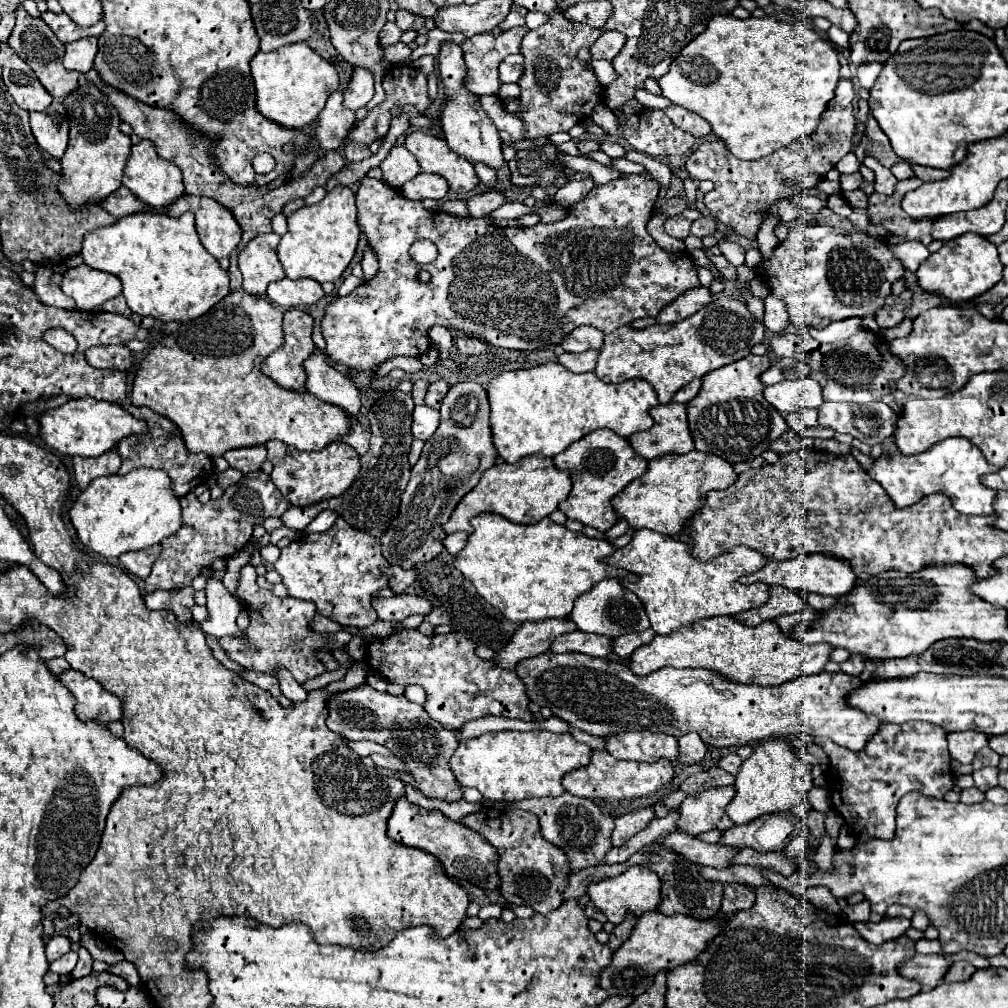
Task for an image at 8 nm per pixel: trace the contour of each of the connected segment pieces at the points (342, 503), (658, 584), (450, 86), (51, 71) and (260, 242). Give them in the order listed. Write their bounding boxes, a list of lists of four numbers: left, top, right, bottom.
[[282,390,414,536],[608,530,768,634],[438,44,504,168],[8,6,78,98],[238,232,286,296]]

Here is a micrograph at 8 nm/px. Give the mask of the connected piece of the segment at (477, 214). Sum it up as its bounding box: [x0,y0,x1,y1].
[468,190,508,218]

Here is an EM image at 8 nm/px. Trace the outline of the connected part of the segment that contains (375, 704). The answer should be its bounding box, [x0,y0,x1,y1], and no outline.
[326,684,462,802]

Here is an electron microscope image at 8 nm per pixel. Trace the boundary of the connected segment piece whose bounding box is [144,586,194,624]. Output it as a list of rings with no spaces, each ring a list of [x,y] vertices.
[[[186,586],[182,588],[180,592],[152,592],[152,594],[146,594],[144,596],[144,602],[150,610],[172,610],[174,616],[178,618],[180,624],[192,624],[192,606],[194,606],[194,588],[192,586]]]

